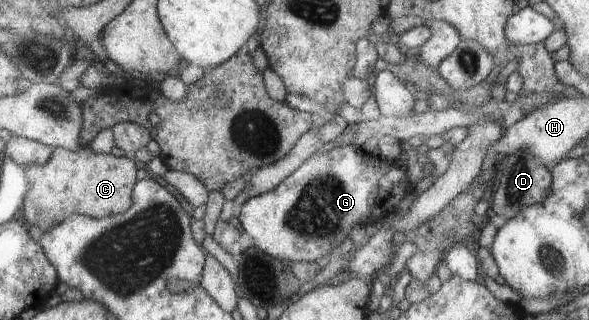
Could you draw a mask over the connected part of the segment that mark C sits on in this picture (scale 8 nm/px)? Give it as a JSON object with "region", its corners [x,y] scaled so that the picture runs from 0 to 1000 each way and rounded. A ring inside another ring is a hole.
{"region":[[[151,459],[129,472],[90,463],[81,506],[41,522],[48,591],[37,622],[37,678],[31,672],[31,681],[71,725],[80,725],[122,669],[166,684],[202,669],[221,647],[231,522],[219,484],[202,494],[190,481],[161,481]]]}

